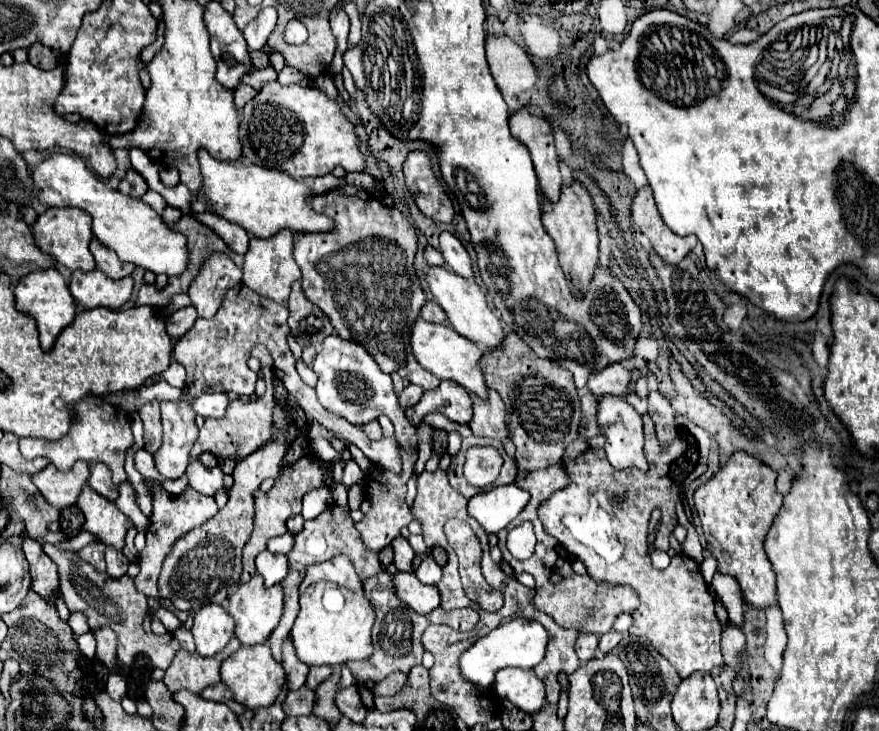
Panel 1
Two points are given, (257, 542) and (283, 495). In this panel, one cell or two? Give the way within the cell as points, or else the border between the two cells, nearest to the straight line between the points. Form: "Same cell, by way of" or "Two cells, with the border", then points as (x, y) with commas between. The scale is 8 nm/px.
Same cell, by way of (274, 509)

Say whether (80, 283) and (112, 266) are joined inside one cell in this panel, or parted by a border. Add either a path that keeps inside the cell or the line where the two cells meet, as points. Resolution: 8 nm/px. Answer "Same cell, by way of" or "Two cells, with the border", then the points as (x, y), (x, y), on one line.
Two cells, with the border (96, 269), (99, 269), (101, 272), (104, 272), (109, 278), (112, 278), (113, 280), (120, 280), (121, 278), (125, 278), (125, 276), (131, 275)

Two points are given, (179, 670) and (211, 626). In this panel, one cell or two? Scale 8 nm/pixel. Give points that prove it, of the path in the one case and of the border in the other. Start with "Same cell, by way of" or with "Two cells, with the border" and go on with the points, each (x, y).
Two cells, with the border (196, 653), (206, 657), (214, 656), (225, 648), (234, 637)

